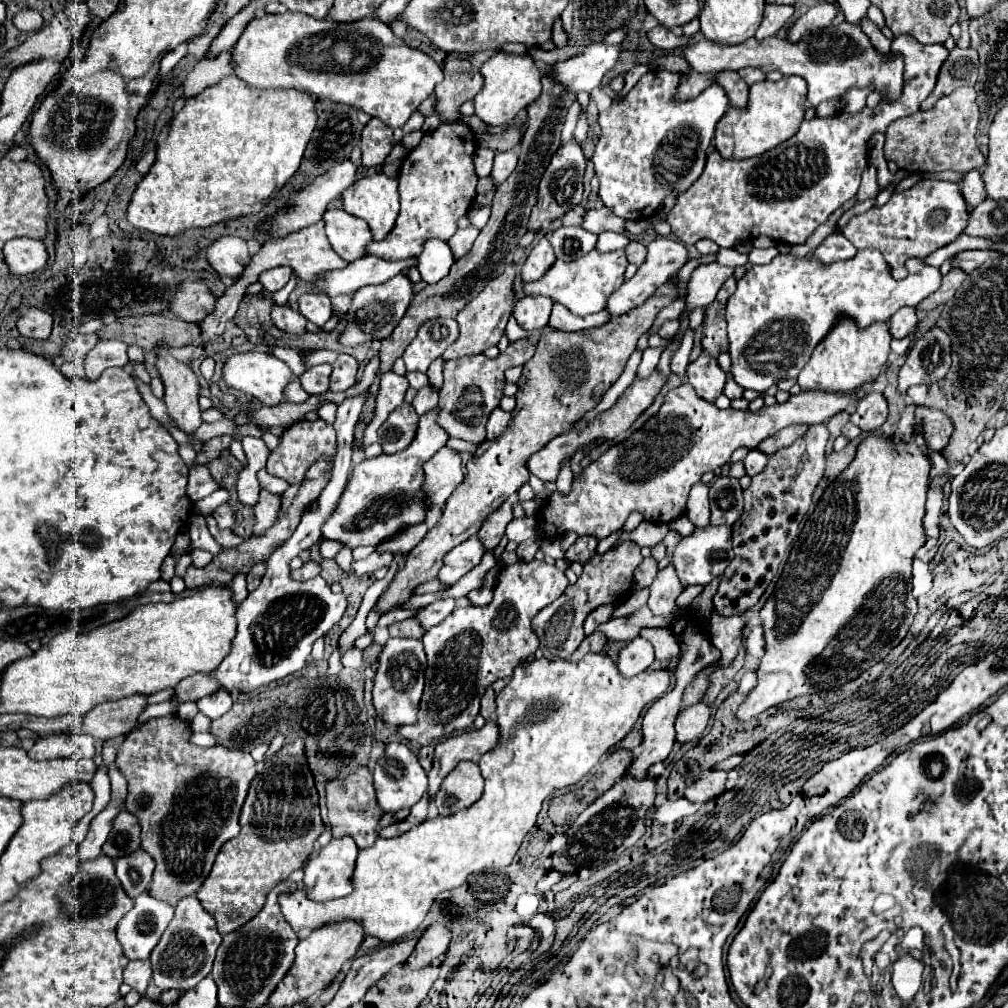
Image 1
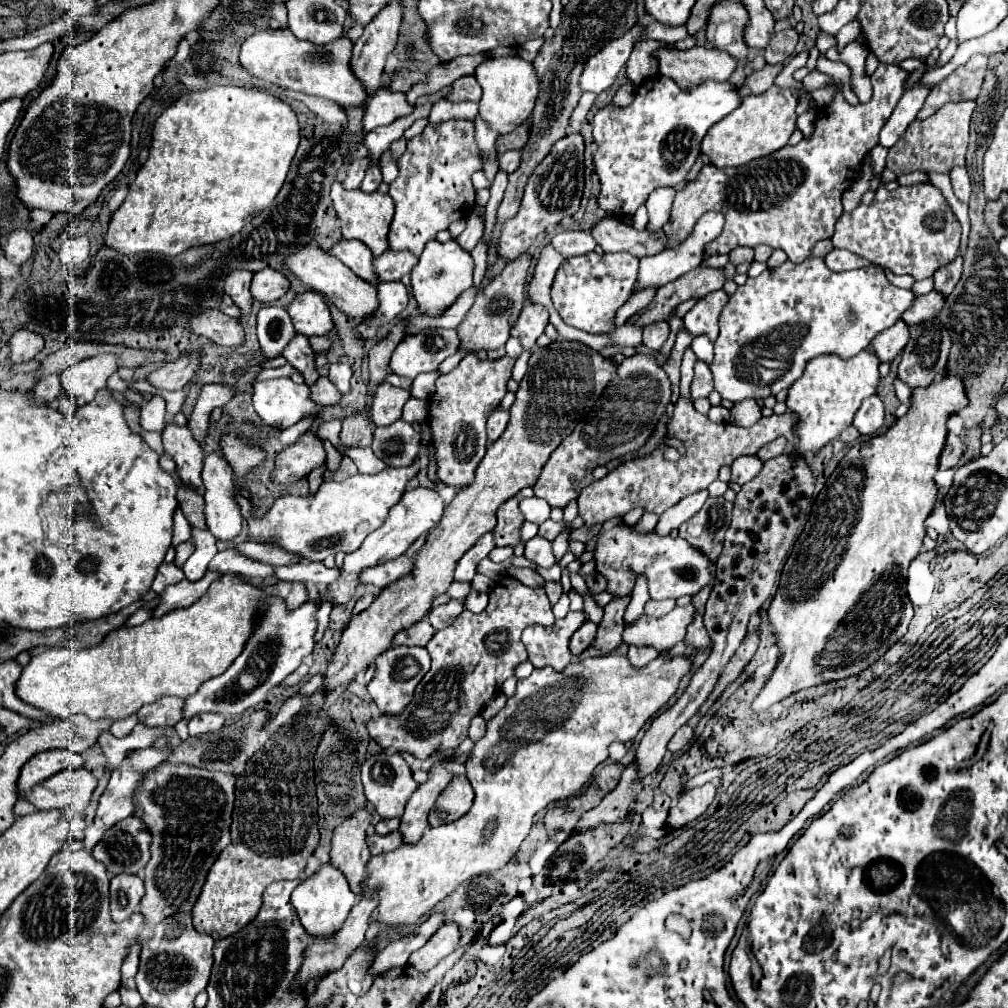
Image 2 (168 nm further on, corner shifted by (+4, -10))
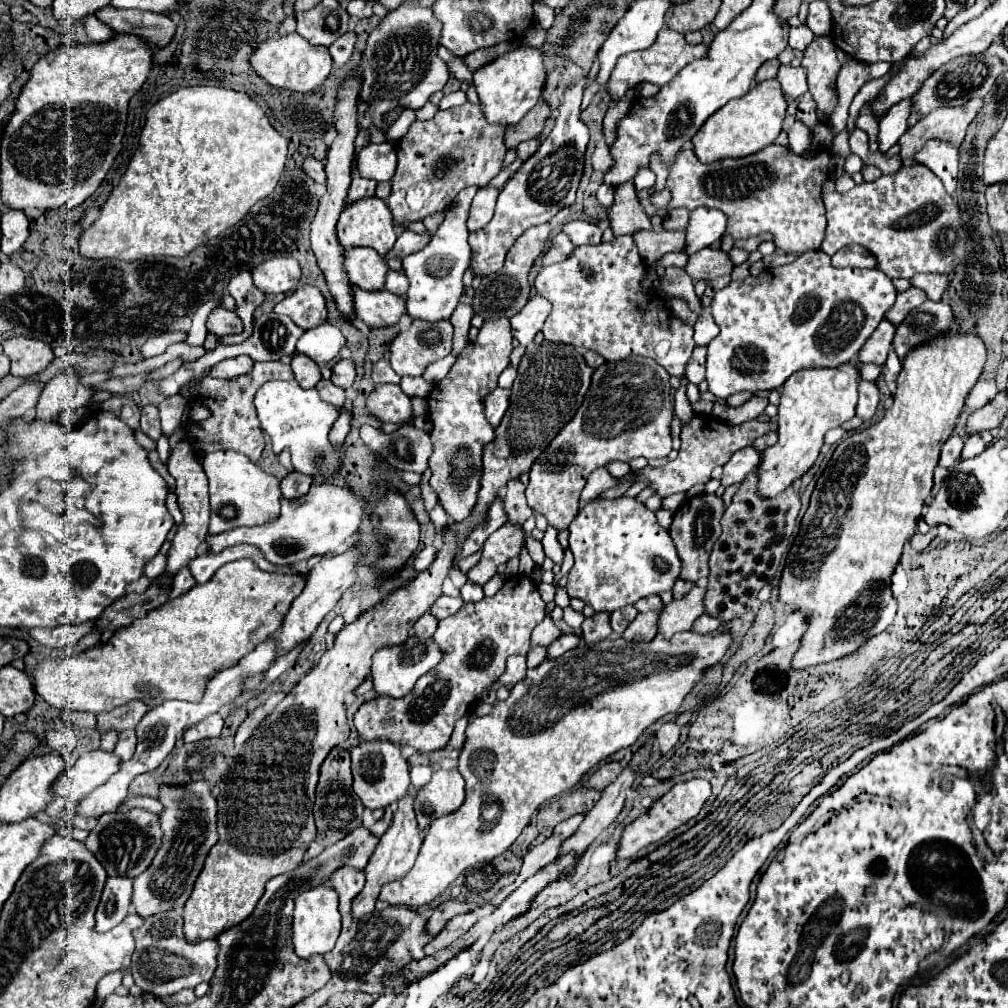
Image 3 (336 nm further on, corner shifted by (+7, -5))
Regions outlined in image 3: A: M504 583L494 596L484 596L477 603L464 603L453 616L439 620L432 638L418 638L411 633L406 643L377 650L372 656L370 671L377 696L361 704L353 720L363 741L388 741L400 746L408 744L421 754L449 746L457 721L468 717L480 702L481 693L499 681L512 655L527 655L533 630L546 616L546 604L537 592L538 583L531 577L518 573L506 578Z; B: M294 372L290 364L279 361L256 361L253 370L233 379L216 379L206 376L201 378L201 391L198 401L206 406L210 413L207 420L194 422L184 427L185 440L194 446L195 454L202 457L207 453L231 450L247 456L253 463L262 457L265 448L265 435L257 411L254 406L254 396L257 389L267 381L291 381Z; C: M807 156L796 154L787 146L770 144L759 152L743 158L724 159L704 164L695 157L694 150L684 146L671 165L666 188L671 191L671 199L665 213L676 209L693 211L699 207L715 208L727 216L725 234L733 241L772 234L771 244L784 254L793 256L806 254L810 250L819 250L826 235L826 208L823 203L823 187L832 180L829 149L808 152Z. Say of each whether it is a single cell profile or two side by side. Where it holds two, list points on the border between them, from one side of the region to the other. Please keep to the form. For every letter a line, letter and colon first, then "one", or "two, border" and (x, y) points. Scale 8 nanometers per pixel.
A: two, border (432, 638), (440, 650), (441, 657), (416, 681), (413, 688), (401, 697), (377, 695)
B: one
C: one

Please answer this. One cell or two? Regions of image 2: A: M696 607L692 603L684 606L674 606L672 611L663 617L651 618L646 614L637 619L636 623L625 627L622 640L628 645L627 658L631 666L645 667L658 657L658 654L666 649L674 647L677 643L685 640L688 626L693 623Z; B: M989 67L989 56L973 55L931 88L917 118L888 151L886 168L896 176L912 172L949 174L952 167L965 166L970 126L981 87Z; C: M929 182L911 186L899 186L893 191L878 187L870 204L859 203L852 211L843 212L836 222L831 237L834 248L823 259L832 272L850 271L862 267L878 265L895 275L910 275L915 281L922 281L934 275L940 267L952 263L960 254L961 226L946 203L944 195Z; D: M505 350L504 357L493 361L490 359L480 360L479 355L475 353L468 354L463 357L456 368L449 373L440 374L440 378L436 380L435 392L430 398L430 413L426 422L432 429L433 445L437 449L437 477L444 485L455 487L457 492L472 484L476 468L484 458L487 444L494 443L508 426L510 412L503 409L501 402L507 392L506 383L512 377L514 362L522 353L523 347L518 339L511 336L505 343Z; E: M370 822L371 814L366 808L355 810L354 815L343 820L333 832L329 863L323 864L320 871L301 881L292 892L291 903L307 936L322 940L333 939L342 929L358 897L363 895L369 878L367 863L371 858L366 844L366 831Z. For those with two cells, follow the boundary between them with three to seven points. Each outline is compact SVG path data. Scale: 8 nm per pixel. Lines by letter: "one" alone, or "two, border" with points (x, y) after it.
A: two, border (628, 646), (630, 644), (649, 645), (659, 652)
B: two, border (974, 100), (948, 101), (927, 117), (917, 118)
C: two, border (833, 249), (844, 248), (850, 250), (871, 263)
D: two, border (500, 406), (486, 419), (487, 443)
E: two, border (329, 864), (332, 864), (340, 871), (345, 877), (349, 888), (358, 896)

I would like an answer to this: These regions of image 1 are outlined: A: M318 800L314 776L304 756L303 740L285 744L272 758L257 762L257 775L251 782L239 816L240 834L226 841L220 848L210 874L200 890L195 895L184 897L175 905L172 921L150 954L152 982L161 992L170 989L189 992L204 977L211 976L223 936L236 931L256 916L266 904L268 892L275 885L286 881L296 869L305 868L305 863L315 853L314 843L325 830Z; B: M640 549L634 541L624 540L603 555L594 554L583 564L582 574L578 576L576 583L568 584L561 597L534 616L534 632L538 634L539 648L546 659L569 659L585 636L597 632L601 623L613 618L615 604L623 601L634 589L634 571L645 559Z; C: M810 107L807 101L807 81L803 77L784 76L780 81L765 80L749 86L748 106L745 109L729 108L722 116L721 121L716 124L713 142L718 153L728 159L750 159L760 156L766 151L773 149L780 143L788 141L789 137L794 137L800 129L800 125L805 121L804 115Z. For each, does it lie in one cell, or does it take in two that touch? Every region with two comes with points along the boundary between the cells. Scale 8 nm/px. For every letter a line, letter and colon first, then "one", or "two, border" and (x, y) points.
A: two, border (194, 896), (212, 915), (216, 929), (222, 936)
B: two, border (614, 604), (601, 604), (585, 617), (583, 623), (585, 635)
C: one

